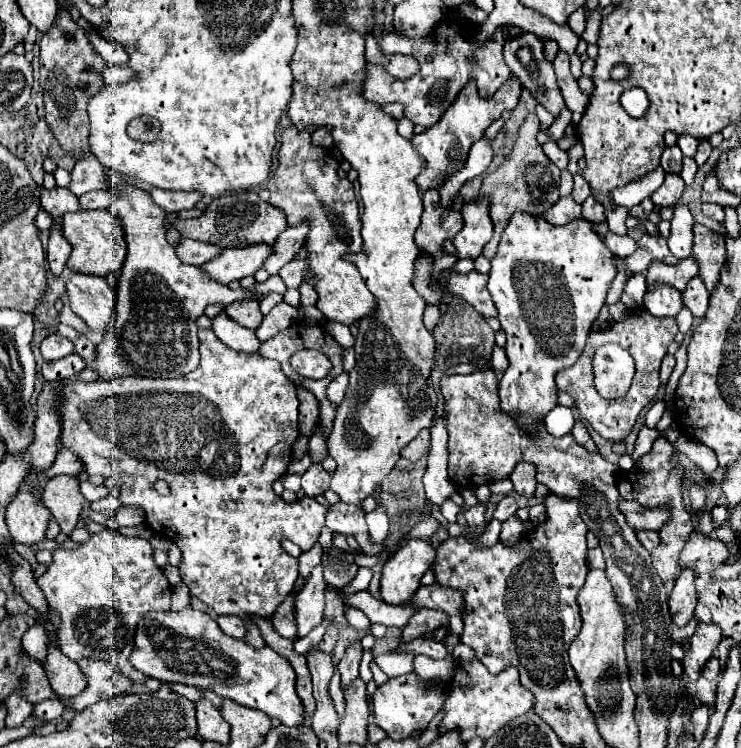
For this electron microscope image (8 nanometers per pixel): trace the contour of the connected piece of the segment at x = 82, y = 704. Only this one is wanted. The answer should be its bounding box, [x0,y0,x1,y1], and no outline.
[63,660,133,710]

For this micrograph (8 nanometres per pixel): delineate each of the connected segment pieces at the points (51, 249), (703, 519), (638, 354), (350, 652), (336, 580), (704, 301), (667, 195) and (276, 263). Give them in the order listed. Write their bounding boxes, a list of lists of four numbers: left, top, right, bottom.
[[47,228,71,276],[696,508,717,534],[555,308,677,442],[337,642,363,690],[321,546,359,590],[683,276,709,318],[651,174,685,208],[263,224,307,276]]

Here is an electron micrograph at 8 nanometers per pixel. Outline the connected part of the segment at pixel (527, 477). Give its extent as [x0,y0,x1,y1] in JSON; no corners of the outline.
[509,462,535,498]

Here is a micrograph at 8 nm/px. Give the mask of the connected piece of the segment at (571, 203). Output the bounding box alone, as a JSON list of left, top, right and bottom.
[541,196,581,224]

